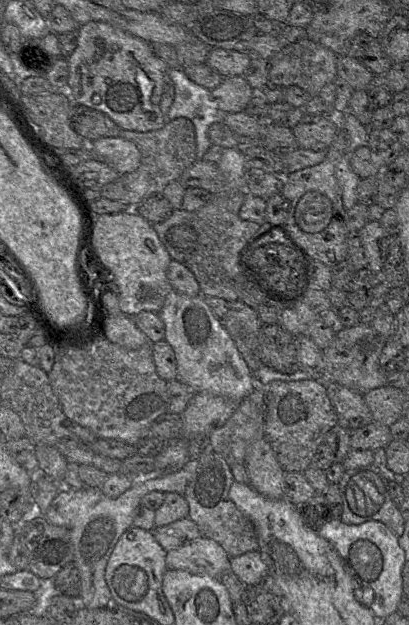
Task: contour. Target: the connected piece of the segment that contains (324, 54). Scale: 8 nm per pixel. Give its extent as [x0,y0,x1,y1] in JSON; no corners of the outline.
[269,38,339,95]

